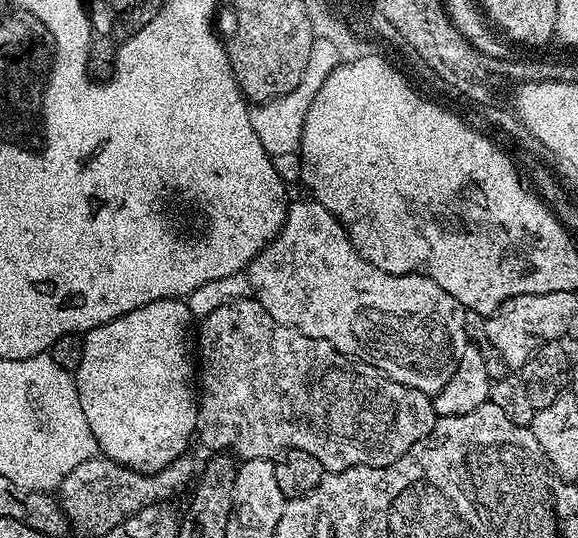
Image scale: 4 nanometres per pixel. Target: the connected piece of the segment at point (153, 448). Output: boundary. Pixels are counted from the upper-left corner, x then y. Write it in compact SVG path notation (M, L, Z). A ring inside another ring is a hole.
M159 299L150 301L150 305L142 305L106 325L98 325L83 336L82 365L74 373L78 401L82 401L82 413L86 413L86 421L90 425L90 433L94 433L99 454L105 459L126 465L135 471L154 472L166 469L176 459L185 454L188 442L196 435L196 418L198 417L198 367L194 362L194 319L192 311L184 299Z

